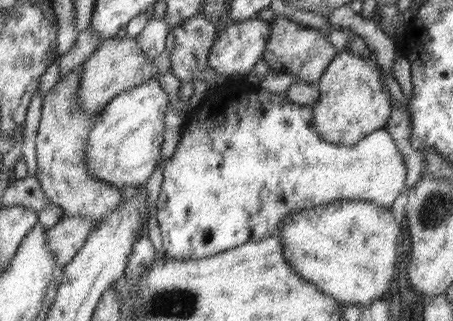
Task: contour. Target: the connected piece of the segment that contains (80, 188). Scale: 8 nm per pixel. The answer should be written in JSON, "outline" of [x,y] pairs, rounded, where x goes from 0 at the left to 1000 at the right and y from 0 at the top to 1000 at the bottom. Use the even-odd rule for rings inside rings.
{"outline":[[[185,199],[155,221],[115,283],[95,305],[91,374],[79,436],[79,551],[88,564],[110,632],[141,651],[141,673],[194,676],[225,685],[243,660],[265,645],[272,604],[260,583],[243,576],[199,545],[190,514],[190,455],[199,411],[208,405],[225,346],[199,352],[177,340],[177,255],[185,231]]]}

